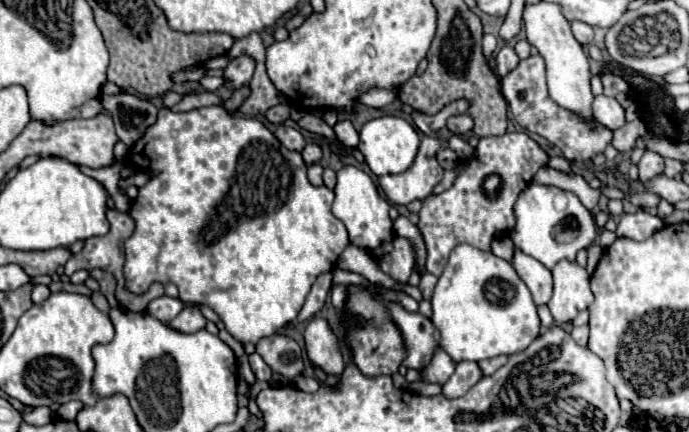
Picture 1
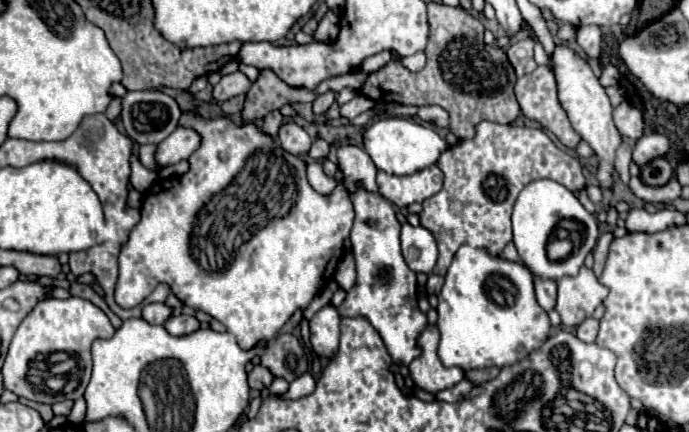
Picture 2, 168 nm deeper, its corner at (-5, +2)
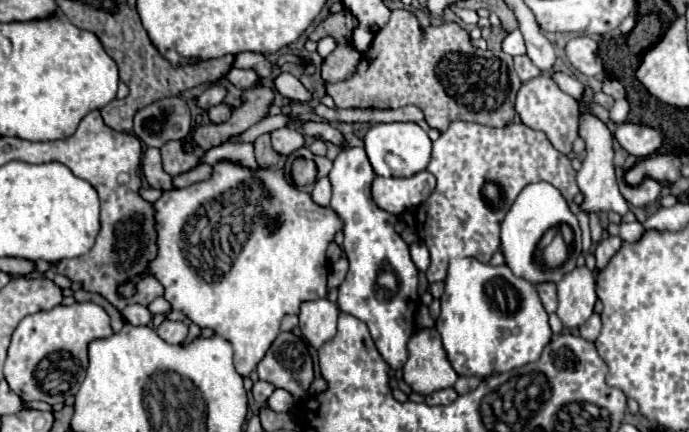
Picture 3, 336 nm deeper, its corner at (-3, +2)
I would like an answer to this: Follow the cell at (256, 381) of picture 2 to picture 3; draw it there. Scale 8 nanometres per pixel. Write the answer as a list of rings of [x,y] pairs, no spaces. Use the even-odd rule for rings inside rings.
[[[258,380],[256,384],[254,384],[254,388],[252,388],[252,394],[254,394],[254,400],[258,402],[258,404],[266,404],[266,400],[270,398],[270,394],[274,392],[274,386],[272,384],[268,384],[268,382],[264,382],[264,380]]]

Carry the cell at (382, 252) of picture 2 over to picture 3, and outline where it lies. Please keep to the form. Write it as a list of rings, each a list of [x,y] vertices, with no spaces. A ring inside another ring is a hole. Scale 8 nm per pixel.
[[[344,146],[328,174],[332,184],[330,208],[344,224],[342,248],[350,260],[350,270],[340,284],[338,308],[366,322],[378,352],[390,368],[398,370],[408,358],[408,338],[416,332],[414,314],[418,306],[418,270],[410,258],[408,244],[396,234],[396,216],[380,210],[370,196],[374,176],[372,164],[360,146]]]

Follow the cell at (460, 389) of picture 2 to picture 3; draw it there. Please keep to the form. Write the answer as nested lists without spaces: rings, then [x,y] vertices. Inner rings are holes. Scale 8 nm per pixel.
[[[444,388],[444,390],[438,390],[438,392],[432,392],[426,396],[426,404],[428,406],[436,406],[436,404],[450,404],[458,398],[456,390],[454,388]]]

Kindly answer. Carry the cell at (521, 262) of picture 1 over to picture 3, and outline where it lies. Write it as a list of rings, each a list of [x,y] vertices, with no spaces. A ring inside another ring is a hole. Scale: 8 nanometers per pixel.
[[[536,284],[536,290],[538,290],[538,296],[546,308],[548,314],[556,312],[556,306],[558,306],[558,298],[556,298],[556,284]]]

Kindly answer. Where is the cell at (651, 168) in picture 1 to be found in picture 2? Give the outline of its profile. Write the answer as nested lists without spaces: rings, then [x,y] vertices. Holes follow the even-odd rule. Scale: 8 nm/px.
[[[646,134],[636,142],[634,148],[634,162],[644,168],[648,162],[652,162],[654,158],[662,158],[666,156],[666,152],[670,150],[670,142],[666,136],[662,134]]]

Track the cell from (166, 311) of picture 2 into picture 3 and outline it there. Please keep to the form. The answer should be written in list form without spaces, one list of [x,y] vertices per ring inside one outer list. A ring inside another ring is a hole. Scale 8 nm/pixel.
[[[130,304],[122,310],[122,318],[128,320],[128,324],[132,326],[148,326],[152,322],[152,314],[148,312],[146,306],[140,304]]]

